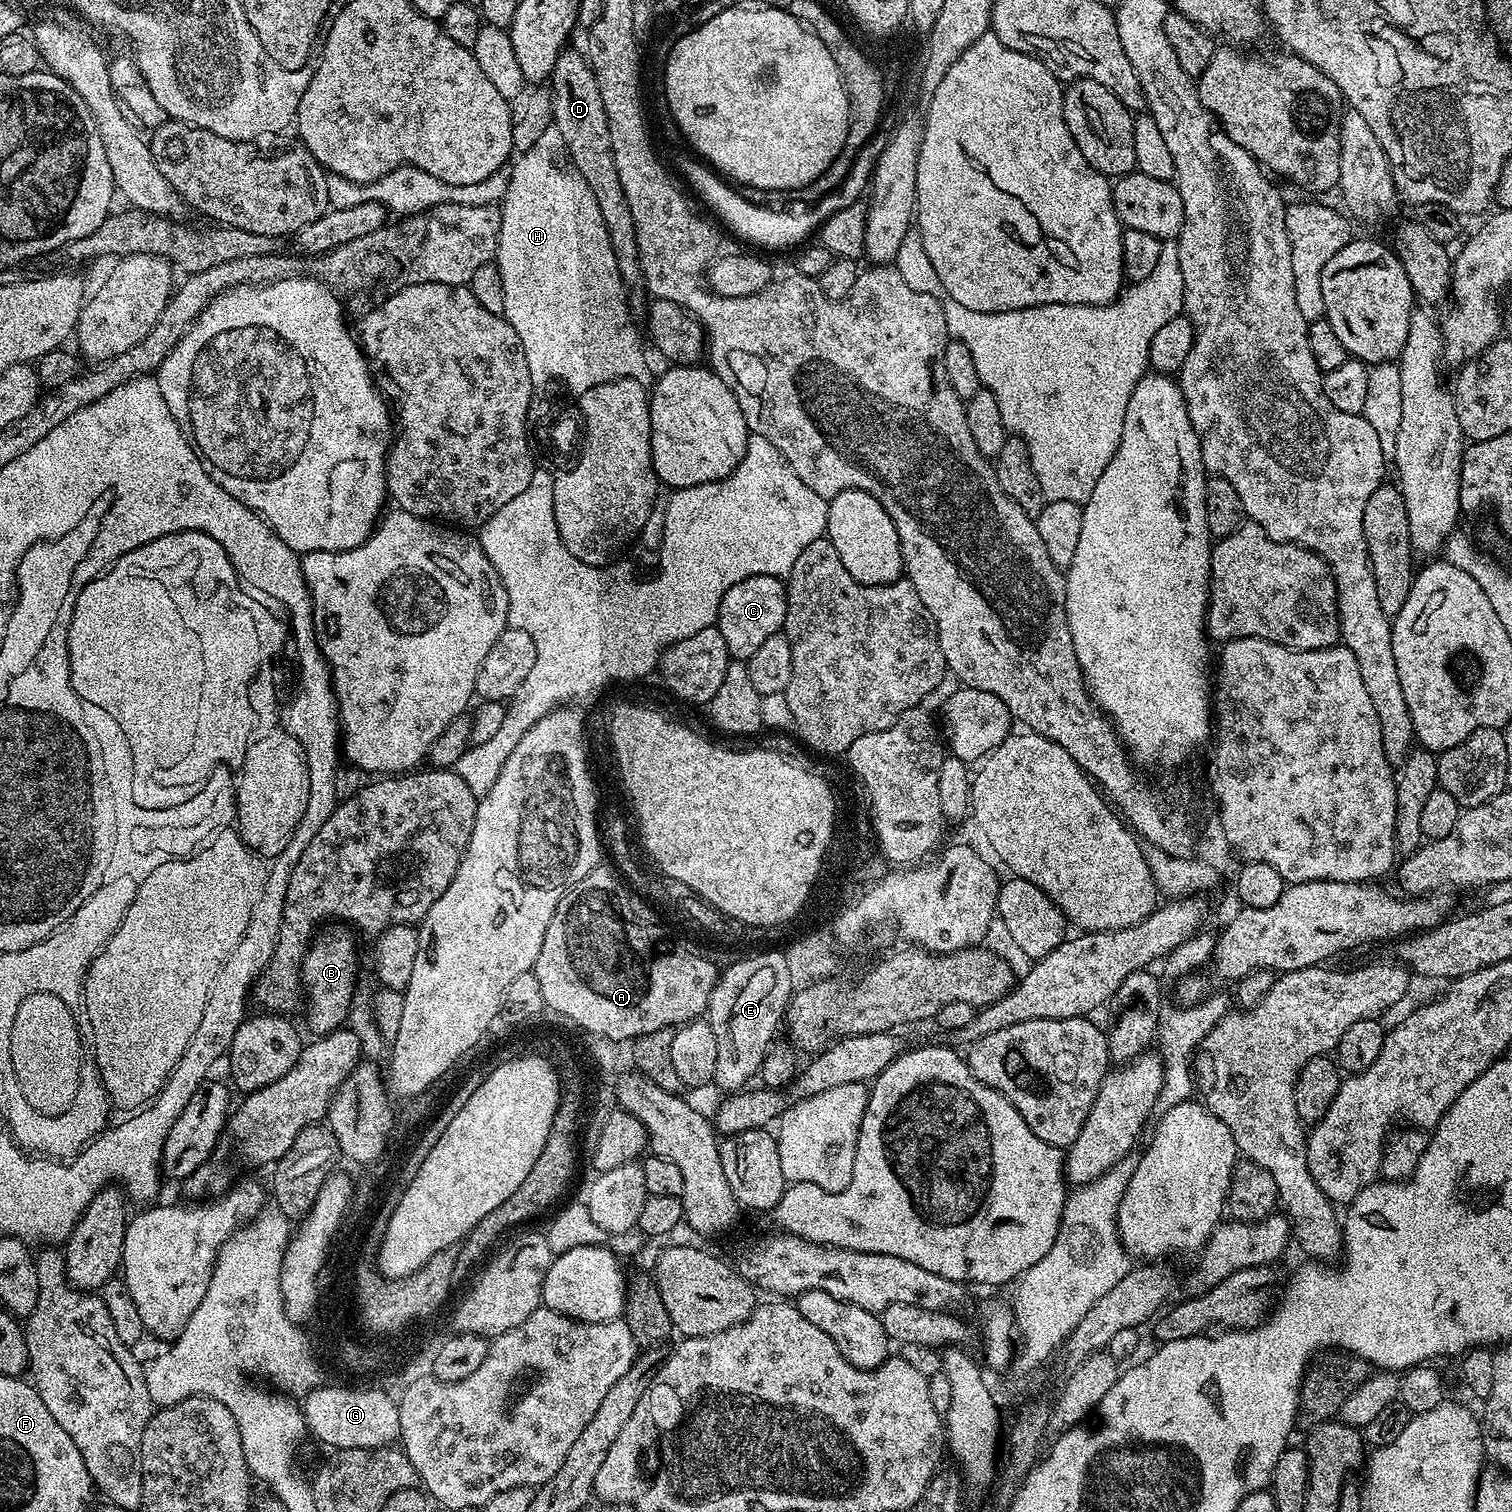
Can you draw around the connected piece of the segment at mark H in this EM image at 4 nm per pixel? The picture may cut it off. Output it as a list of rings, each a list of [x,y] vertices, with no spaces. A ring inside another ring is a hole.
[[[555,126],[548,127],[534,146],[530,146],[525,152],[519,153],[511,165],[510,186],[506,190],[500,210],[500,237],[496,247],[494,263],[502,276],[502,294],[504,295],[503,317],[510,326],[514,326],[514,334],[522,342],[522,350],[526,354],[526,366],[530,366],[530,378],[533,385],[552,384],[557,380],[564,388],[569,388],[573,394],[579,394],[597,388],[600,384],[608,384],[611,380],[643,377],[648,364],[644,361],[644,348],[640,345],[640,336],[636,333],[634,325],[628,321],[628,300],[624,297],[626,285],[620,279],[618,262],[614,258],[614,246],[610,242],[610,234],[606,230],[606,222],[602,222],[602,210],[598,210],[598,202],[590,186],[571,167],[562,165],[556,161],[555,148],[561,147],[560,135]]]

